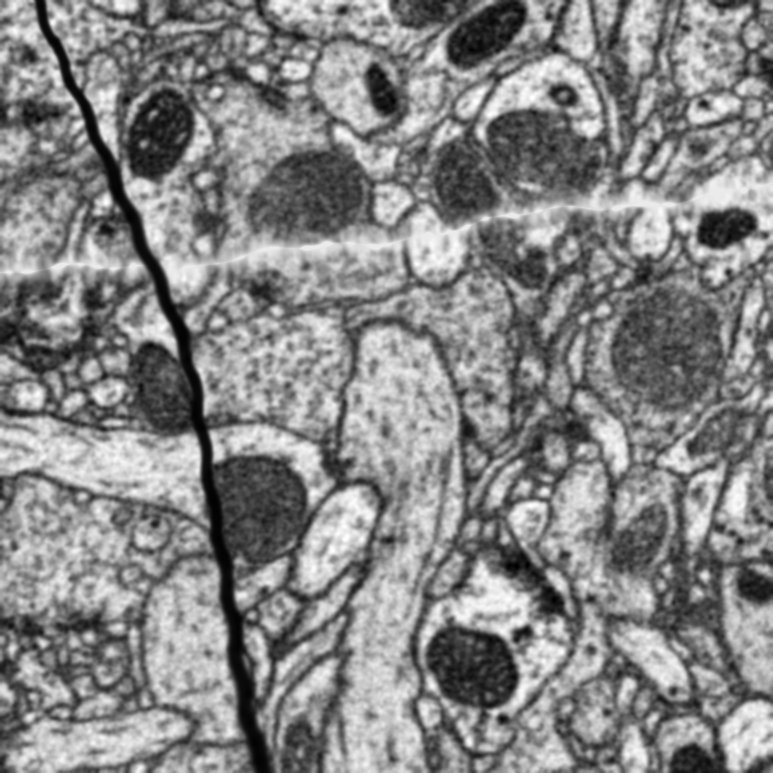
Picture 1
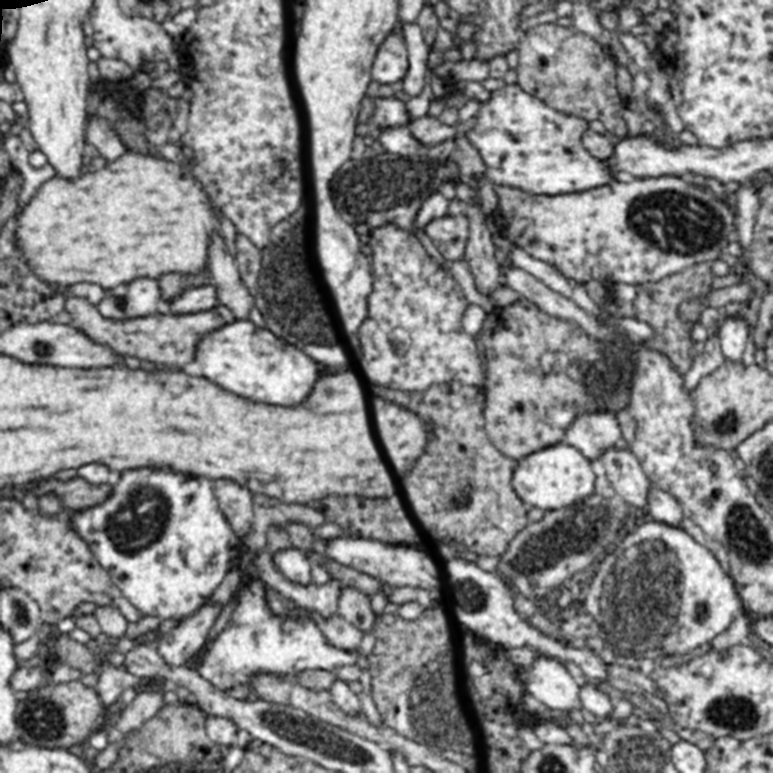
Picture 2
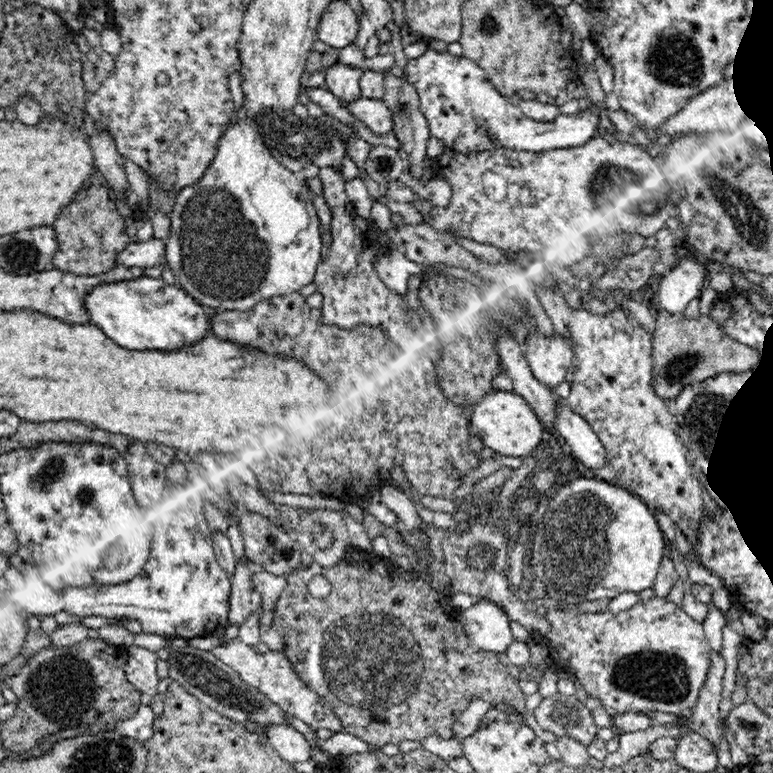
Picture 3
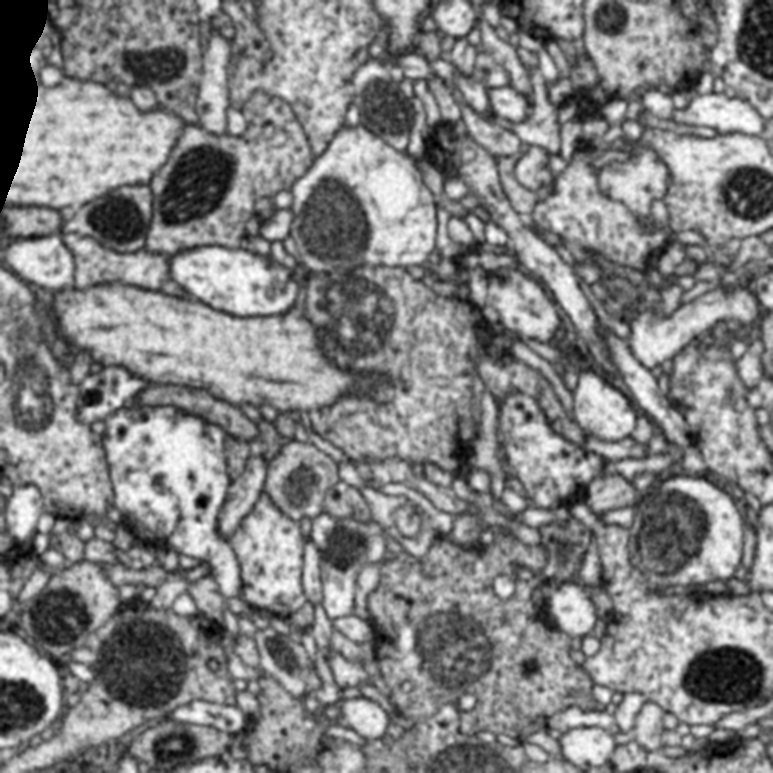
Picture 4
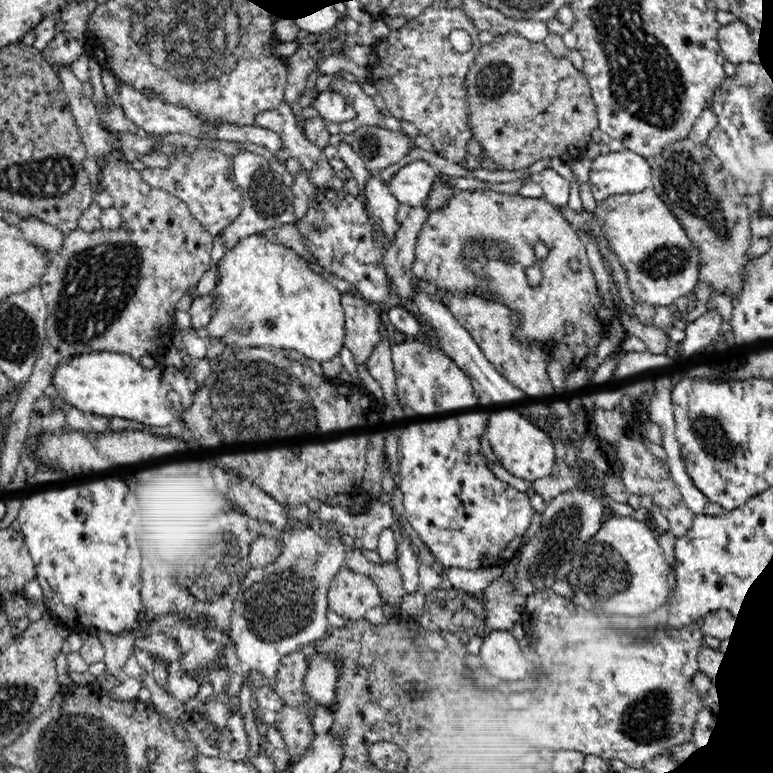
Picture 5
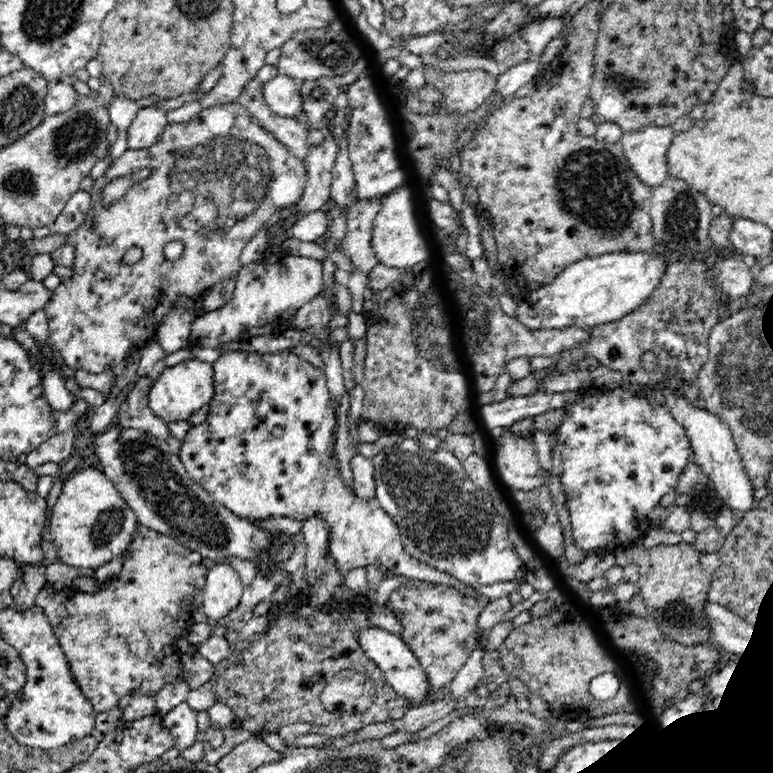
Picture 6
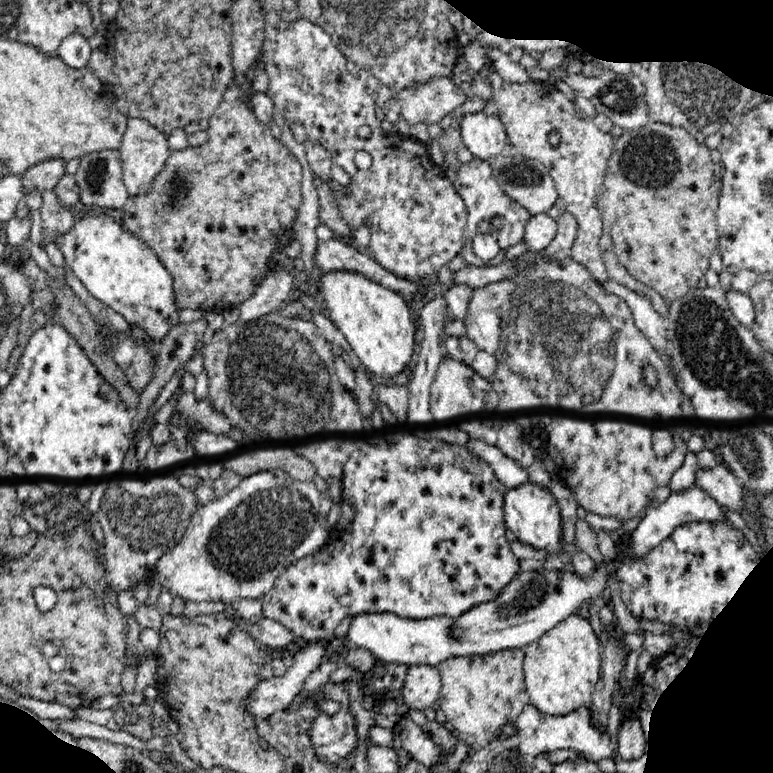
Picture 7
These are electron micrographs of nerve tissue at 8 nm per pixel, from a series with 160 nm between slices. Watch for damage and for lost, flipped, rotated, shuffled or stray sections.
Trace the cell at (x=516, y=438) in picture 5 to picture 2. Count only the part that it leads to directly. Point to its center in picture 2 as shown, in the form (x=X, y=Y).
(x=558, y=477)

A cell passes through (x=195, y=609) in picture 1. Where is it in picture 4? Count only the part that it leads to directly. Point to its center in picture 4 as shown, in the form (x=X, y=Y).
(x=62, y=147)

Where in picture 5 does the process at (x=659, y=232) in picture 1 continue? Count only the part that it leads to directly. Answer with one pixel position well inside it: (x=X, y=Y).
(x=502, y=654)

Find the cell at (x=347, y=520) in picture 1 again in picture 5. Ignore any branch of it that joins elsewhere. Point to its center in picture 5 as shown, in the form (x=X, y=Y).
(x=107, y=384)

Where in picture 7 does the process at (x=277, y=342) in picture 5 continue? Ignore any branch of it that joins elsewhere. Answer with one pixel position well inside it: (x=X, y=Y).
(x=376, y=322)

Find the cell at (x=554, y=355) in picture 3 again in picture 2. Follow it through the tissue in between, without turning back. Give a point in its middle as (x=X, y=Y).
(x=594, y=434)

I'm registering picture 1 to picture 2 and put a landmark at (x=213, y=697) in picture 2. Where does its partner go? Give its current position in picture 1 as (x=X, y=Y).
(x=661, y=590)

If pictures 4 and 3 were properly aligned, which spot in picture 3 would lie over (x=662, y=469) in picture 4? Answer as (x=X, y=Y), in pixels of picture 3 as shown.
(x=573, y=474)

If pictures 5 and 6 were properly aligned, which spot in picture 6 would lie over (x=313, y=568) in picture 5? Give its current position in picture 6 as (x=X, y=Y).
(x=417, y=500)

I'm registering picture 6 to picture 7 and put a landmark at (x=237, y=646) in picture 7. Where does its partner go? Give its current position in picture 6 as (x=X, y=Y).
(x=416, y=599)

